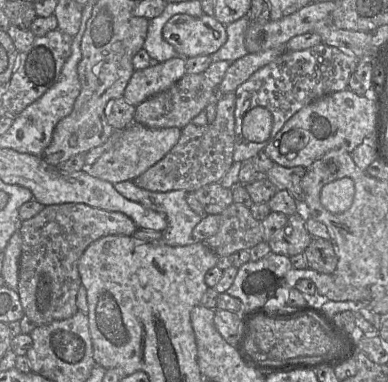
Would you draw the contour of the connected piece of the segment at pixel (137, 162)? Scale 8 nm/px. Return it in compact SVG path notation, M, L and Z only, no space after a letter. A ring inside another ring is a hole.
M132 122L124 129L116 130L121 130L121 137L117 142L95 163L84 169L91 176L111 184L133 181L159 162L176 145L181 135L179 128L151 129L136 122Z

